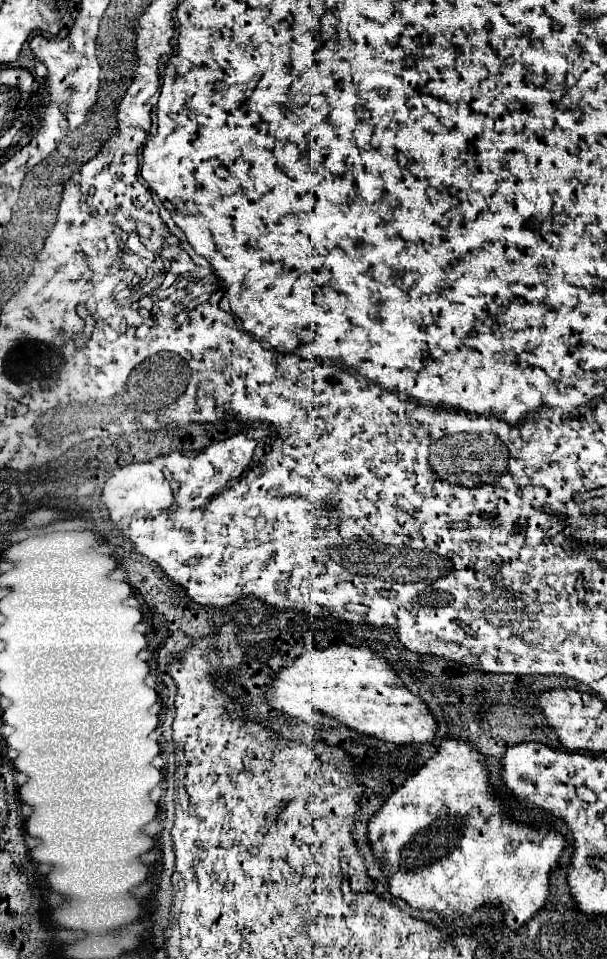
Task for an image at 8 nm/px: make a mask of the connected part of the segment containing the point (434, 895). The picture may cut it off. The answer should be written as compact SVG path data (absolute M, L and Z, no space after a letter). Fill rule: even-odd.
M444 740L438 752L368 820L368 842L374 856L382 860L388 892L416 910L434 910L448 922L470 918L484 904L498 906L502 908L502 930L518 932L546 902L550 870L558 866L566 840L546 828L534 830L512 822L504 812L506 808L488 782L486 758L462 740Z

